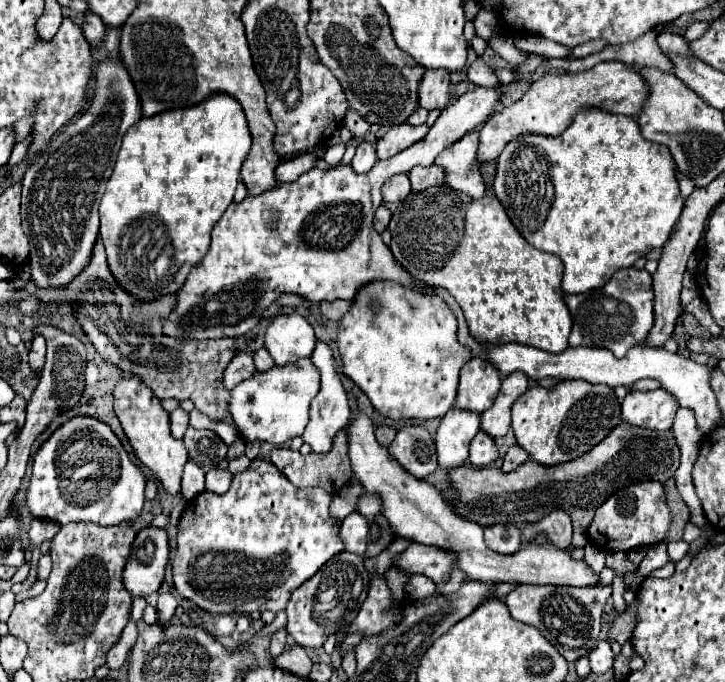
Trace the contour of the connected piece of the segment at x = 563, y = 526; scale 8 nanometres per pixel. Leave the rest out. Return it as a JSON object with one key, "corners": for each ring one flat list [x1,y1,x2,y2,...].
{"corners":[[555,509,535,523,525,523,521,531,521,543,531,543,539,533,543,533,547,541,553,543,555,547,571,549,571,537,573,537,571,515,565,513,563,509]]}

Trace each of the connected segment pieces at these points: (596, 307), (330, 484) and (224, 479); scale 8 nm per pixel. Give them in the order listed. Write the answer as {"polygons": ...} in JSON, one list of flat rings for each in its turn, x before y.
{"polygons":[[[633,267,617,271,603,289,583,293,583,295,565,295,565,303,573,317,569,345,605,347,615,357,625,357,625,353,631,347,647,339,653,327,651,275,647,271,639,271]],[[341,433,339,437,335,437,335,445,331,449,331,453,327,455,317,455,317,453,309,453,309,455,301,455,299,451,293,449,279,449,275,447,271,451,271,461,273,465,287,477,291,479,297,487,305,489,305,487,323,487,329,493,337,493,347,479,353,477,351,471,351,463,349,463,349,443,347,443,347,433]],[[209,469,205,473,205,489,207,491,215,491,215,493,225,493,229,489,229,483,231,483,231,473,227,469]]]}

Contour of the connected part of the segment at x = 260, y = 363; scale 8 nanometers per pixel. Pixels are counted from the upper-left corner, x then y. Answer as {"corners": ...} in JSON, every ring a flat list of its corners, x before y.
{"corners":[[259,347,259,349,253,351,253,363,255,363,257,371,267,371,267,369,271,369,275,365,271,361,271,357,269,357,269,353,267,353,265,347]]}

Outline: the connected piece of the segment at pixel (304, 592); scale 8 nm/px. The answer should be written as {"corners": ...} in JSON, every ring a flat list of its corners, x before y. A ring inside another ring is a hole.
{"corners":[[339,553,333,559,329,559,309,581,305,581,303,585,299,585,289,603,287,603,287,633,295,639,297,645,301,647,311,647,311,649,319,649,323,647,325,639,337,631,339,627,351,623,363,601,367,599,369,593,369,573,365,569,365,559,371,555,355,555,355,553],[345,593,347,593,347,609,343,605,345,601],[347,613,347,619,345,619]]}

